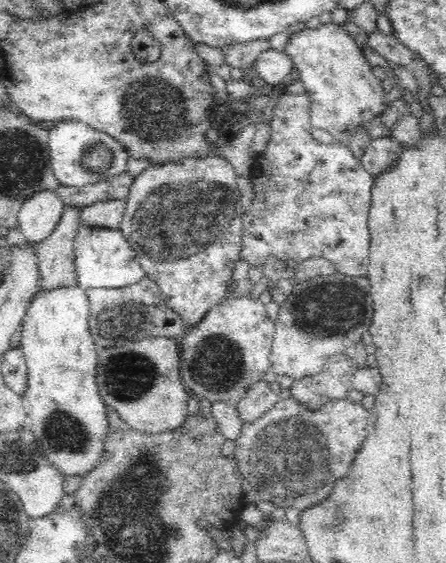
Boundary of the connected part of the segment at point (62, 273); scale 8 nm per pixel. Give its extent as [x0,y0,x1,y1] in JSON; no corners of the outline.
[34,205,80,291]

